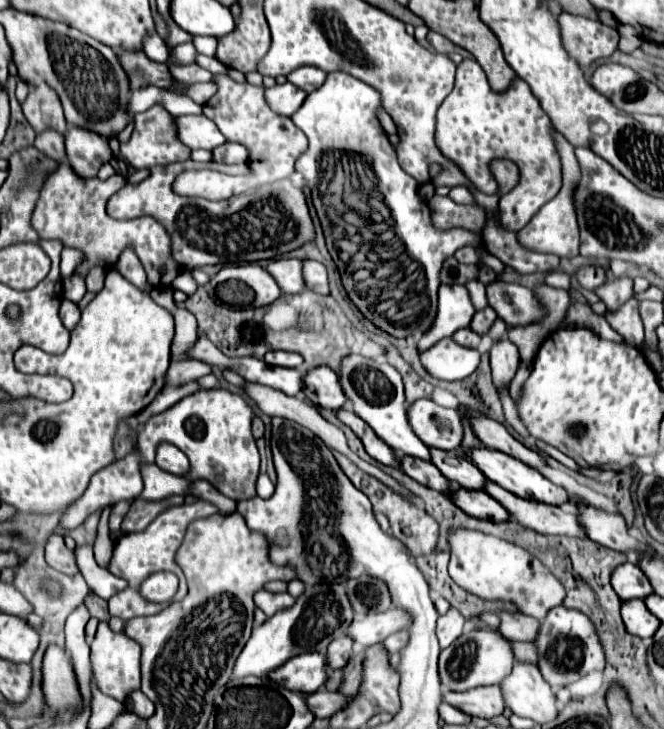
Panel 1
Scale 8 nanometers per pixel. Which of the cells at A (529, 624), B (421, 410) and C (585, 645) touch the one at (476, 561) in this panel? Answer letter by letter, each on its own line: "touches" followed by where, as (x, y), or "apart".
A: touches (528, 615)
B: apart
C: touches (550, 610)

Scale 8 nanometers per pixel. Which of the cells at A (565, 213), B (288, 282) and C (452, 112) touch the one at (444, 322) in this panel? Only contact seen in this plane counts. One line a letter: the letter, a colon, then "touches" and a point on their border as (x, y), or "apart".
A: apart
B: apart
C: apart

